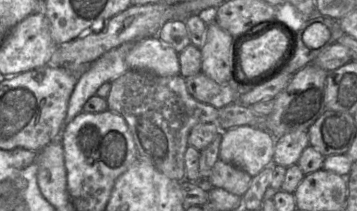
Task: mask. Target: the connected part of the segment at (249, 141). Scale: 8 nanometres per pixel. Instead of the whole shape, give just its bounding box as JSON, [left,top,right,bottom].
[219,126,276,177]

